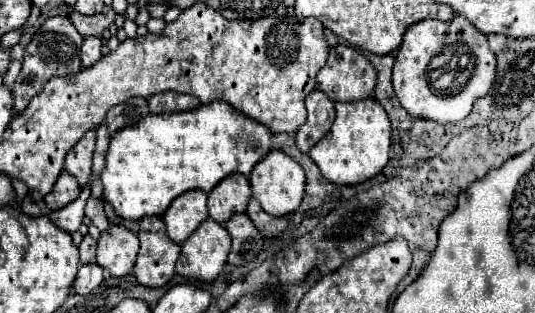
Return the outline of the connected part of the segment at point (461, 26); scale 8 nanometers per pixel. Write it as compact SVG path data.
M455 16L449 22L421 20L407 28L401 48L395 52L393 88L401 106L417 118L439 124L463 120L477 98L485 96L495 78L495 54L469 20Z

